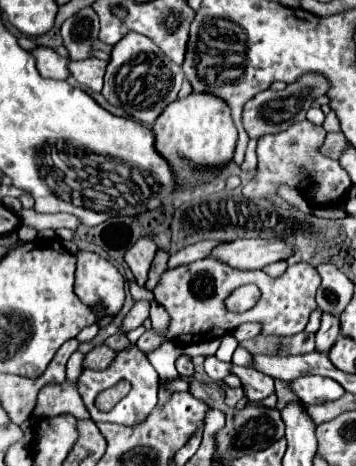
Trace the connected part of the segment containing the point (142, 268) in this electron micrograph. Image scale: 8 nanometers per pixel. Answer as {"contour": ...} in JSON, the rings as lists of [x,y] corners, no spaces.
{"contour":[[[145,236],[145,238],[139,238],[125,254],[125,262],[131,268],[139,286],[145,286],[145,282],[147,282],[147,272],[149,272],[155,252],[157,252],[155,242]]]}

